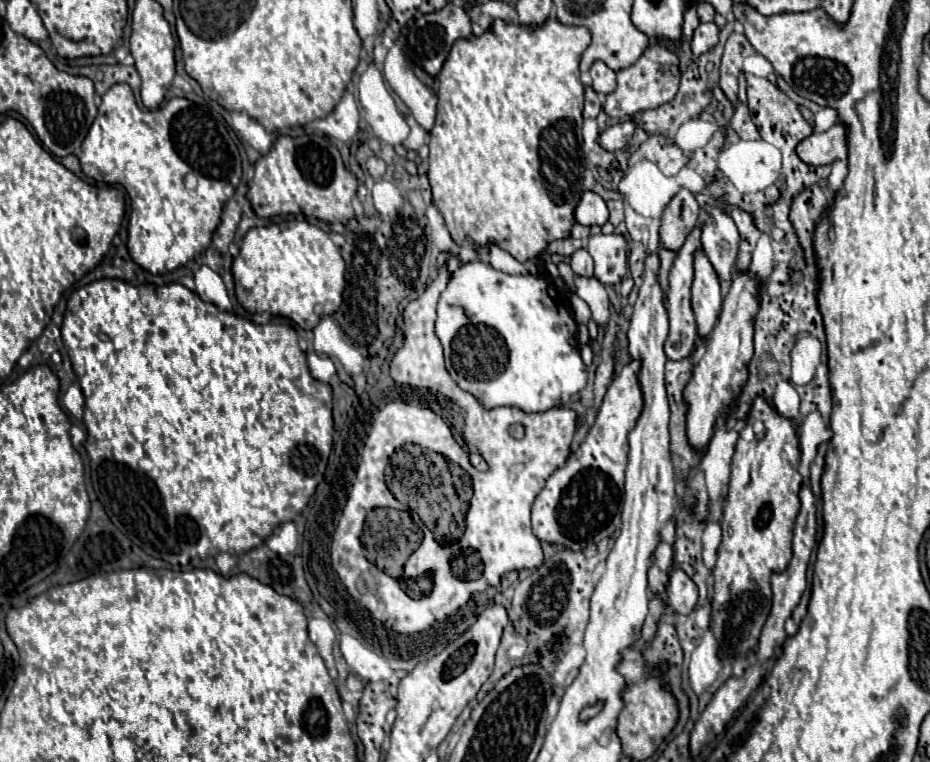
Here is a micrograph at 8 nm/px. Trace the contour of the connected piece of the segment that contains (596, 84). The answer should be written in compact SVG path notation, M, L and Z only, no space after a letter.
M594 62L590 68L592 88L598 94L610 94L616 88L616 72L610 70L604 62Z

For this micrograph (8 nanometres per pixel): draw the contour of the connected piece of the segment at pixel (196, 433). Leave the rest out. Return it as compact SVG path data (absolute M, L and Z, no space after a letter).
M102 278L88 286L82 286L68 298L62 338L86 398L86 452L90 456L94 490L114 526L124 532L134 544L138 544L146 554L166 560L172 566L180 566L180 570L186 570L186 562L194 556L208 558L220 552L240 554L260 546L280 522L294 520L306 508L310 496L316 492L316 486L324 478L324 470L332 450L332 388L330 384L318 382L310 376L306 356L298 346L294 328L276 322L256 324L230 312L222 312L216 306L196 298L196 294L182 284L132 286L122 280Z

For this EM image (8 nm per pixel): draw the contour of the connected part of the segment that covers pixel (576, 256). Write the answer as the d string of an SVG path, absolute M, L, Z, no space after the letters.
M580 248L572 254L572 272L576 276L584 276L584 278L592 278L594 276L594 262L592 262L592 256L586 252L586 248Z

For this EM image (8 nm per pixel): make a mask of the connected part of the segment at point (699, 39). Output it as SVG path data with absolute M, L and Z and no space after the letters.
M708 22L708 24L700 24L696 28L690 48L692 48L694 56L700 56L700 54L708 52L710 48L714 48L716 44L718 44L718 26L714 22Z

